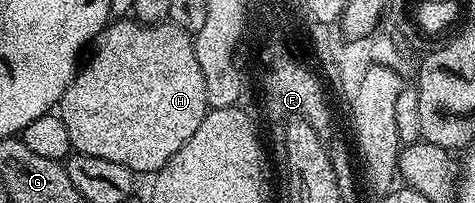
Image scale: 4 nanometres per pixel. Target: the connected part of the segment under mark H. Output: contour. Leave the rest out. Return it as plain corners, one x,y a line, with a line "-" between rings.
120,17
96,36
91,51
92,56
83,60
58,104
73,152
114,161
114,165
122,165
133,173
159,171
194,137
194,129
202,125
210,110
193,36
170,21
142,23
135,17

